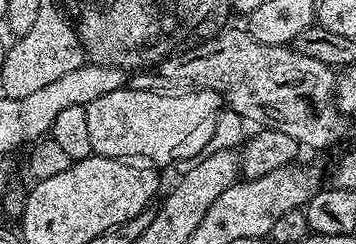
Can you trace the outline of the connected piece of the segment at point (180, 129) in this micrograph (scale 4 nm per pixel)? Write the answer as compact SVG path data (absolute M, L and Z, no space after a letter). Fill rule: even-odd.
M124 87L109 91L109 95L101 95L101 99L93 99L93 103L85 108L89 115L92 154L142 159L160 167L174 166L190 157L198 158L207 149L209 139L213 139L213 127L217 127L217 119L225 108L225 102L212 89L193 89L189 93L154 93Z

